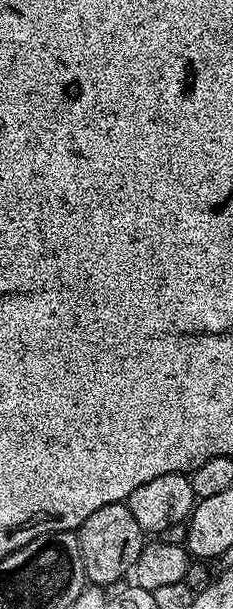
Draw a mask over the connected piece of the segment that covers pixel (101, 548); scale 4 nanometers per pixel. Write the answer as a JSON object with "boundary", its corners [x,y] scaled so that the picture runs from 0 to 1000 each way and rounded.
{"boundary":[[[536,824],[464,828],[408,837],[408,844],[391,844],[391,851],[373,851],[326,869],[326,877],[365,949],[399,962],[472,962],[498,952],[549,947],[631,890],[627,874],[597,864],[597,857],[579,857],[579,844],[562,844],[554,829]]]}

